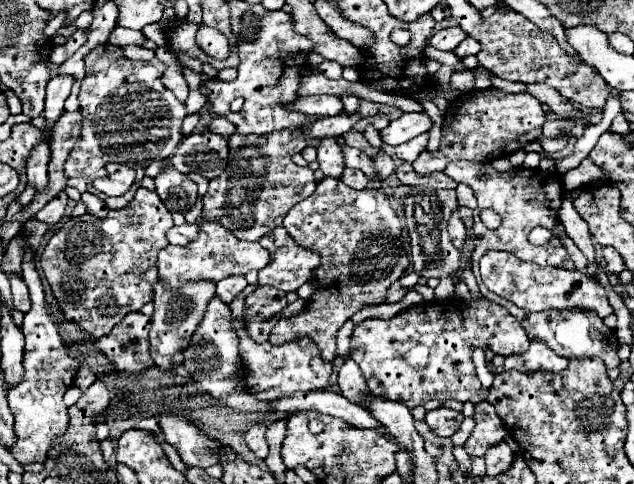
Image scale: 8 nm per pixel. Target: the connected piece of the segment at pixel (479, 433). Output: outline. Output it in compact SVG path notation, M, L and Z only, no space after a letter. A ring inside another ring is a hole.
M487 400L475 404L473 418L475 418L475 428L463 448L467 450L469 456L477 458L477 456L485 456L487 448L499 444L505 438L507 428L503 420L499 420L499 416L495 414L495 408Z

